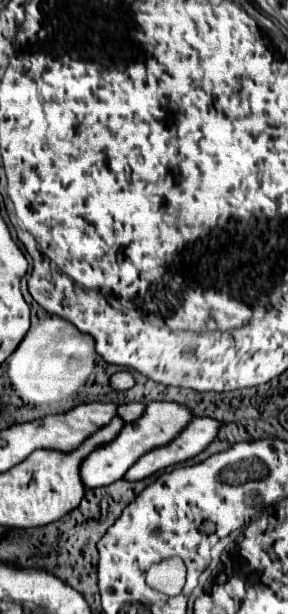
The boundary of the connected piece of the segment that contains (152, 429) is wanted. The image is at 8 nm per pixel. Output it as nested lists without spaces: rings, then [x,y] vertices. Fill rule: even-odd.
[[[175,401],[149,403],[147,411],[141,419],[137,419],[133,423],[125,423],[121,433],[111,443],[99,447],[81,463],[81,479],[83,479],[85,487],[95,489],[95,487],[103,487],[103,485],[109,485],[109,483],[121,479],[125,475],[125,471],[141,455],[145,455],[147,451],[151,451],[159,445],[167,445],[169,441],[173,441],[173,437],[177,437],[177,433],[181,433],[181,429],[185,429],[185,425],[191,419],[193,419],[193,413],[189,413],[189,409],[185,409],[183,405],[175,405]]]

